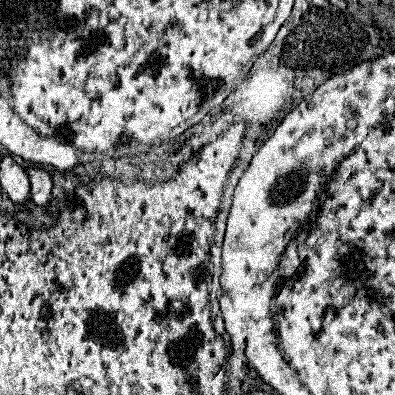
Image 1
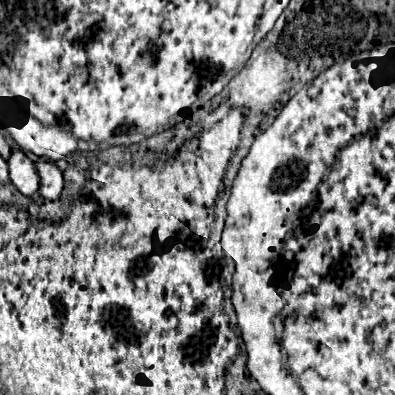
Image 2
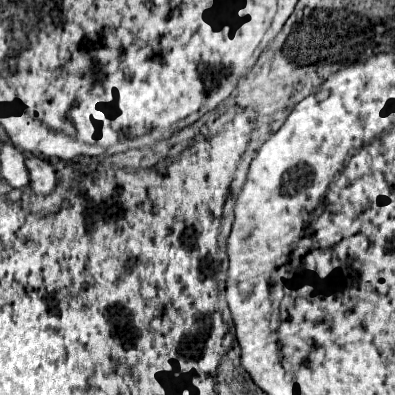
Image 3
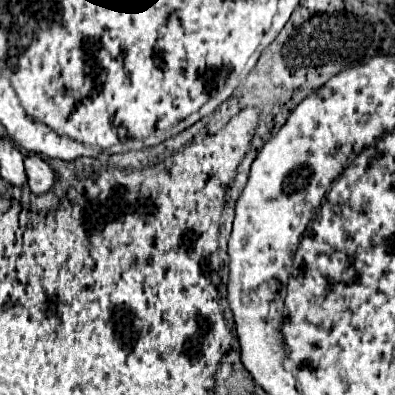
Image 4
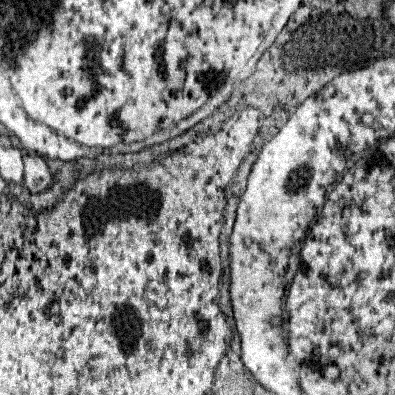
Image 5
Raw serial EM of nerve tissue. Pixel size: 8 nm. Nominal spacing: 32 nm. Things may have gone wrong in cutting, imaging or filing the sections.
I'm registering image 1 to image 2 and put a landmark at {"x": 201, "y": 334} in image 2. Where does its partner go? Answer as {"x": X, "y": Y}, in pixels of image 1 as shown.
{"x": 189, "y": 339}

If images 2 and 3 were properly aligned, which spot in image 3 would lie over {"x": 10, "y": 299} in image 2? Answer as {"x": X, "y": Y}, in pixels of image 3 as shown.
{"x": 3, "y": 295}

